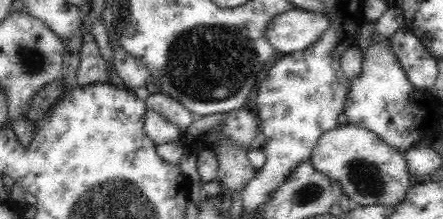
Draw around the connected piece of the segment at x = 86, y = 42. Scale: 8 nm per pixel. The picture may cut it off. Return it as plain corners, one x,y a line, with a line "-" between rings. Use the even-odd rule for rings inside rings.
91,33
83,36
79,60
79,68
76,72
77,85
87,86
107,81
109,68
103,61
99,53
99,47
93,41

